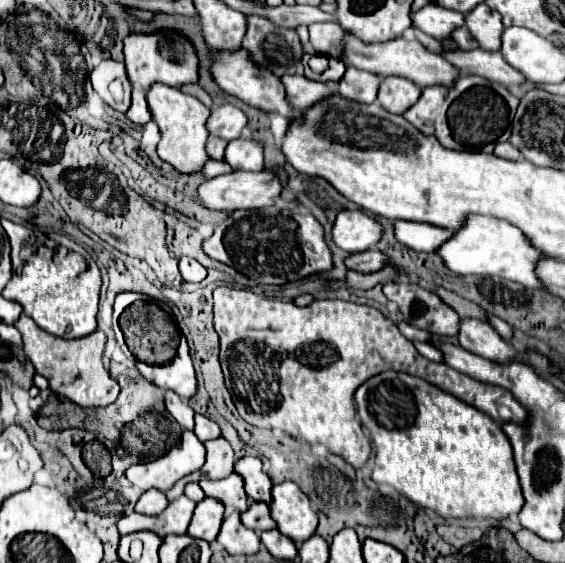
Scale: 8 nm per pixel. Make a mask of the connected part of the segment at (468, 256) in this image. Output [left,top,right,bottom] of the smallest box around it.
[437,217,545,289]

